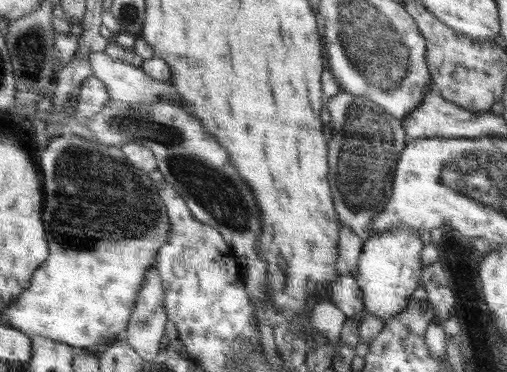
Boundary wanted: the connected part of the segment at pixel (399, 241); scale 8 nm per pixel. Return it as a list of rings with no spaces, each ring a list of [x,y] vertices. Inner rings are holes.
[[[392,227],[380,235],[374,235],[363,244],[358,272],[352,277],[360,284],[365,315],[376,315],[384,322],[406,309],[410,295],[419,287],[418,280],[423,272],[422,248],[427,239],[412,227]]]

